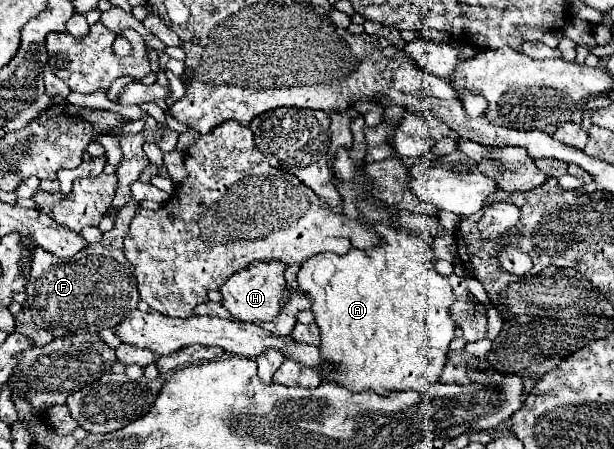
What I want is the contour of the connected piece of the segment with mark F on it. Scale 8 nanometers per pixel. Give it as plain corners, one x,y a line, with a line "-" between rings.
136,201
124,205
116,215
114,229
104,233
102,241
90,243
84,251
74,255
74,259
54,259
54,255
34,249
30,281
26,283
26,301
32,311
32,321
38,327
54,333
56,337
96,333
116,327
128,311
136,309
140,299
136,275
132,263
124,257
122,241
138,207
140,205

